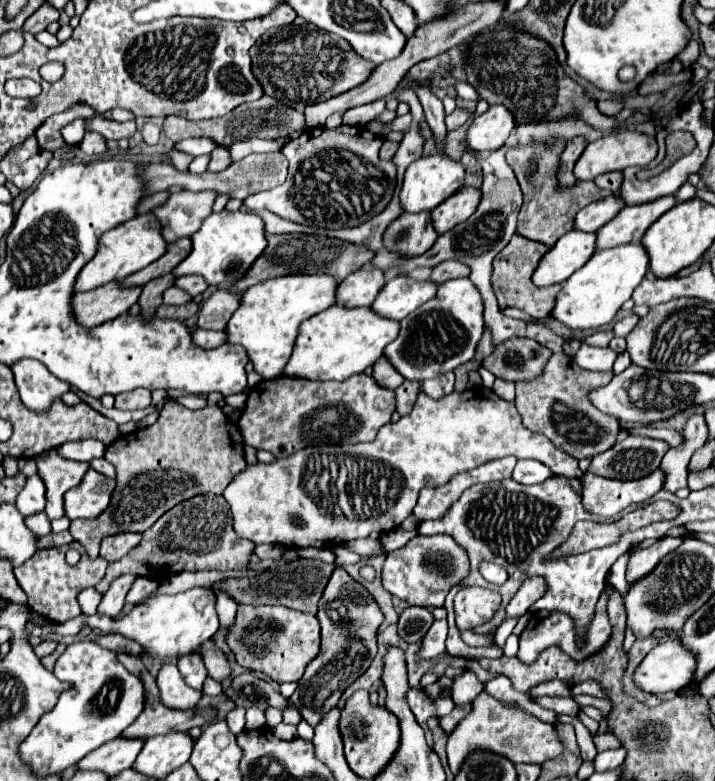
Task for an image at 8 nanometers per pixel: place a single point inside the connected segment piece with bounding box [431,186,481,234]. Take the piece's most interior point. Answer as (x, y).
(460, 206)

